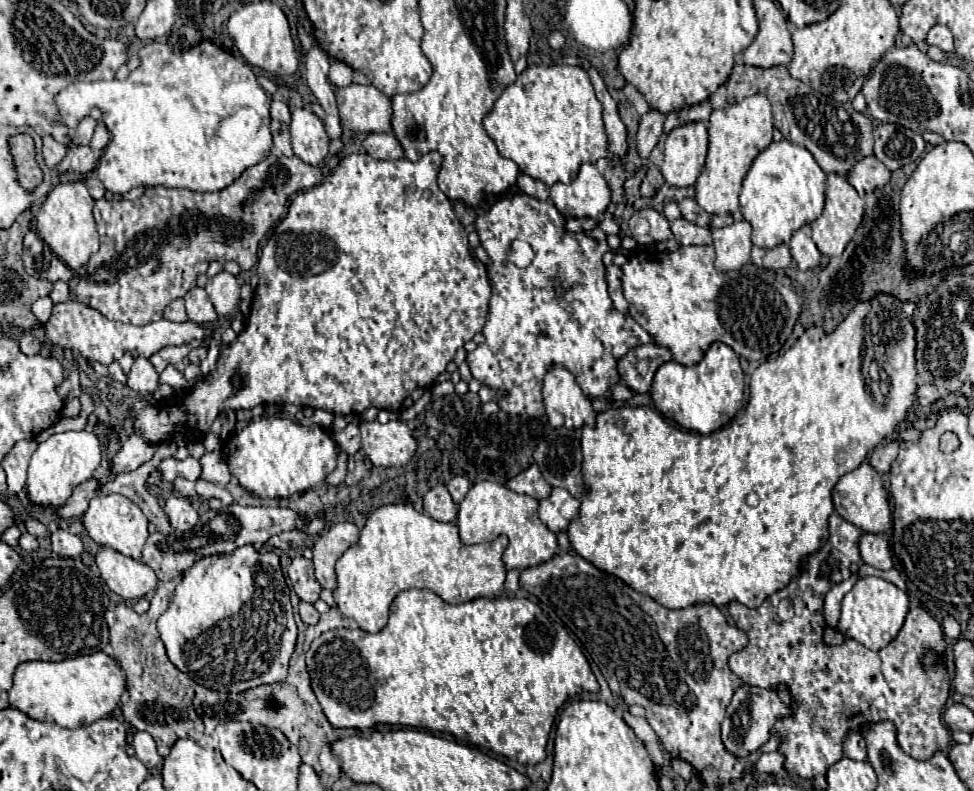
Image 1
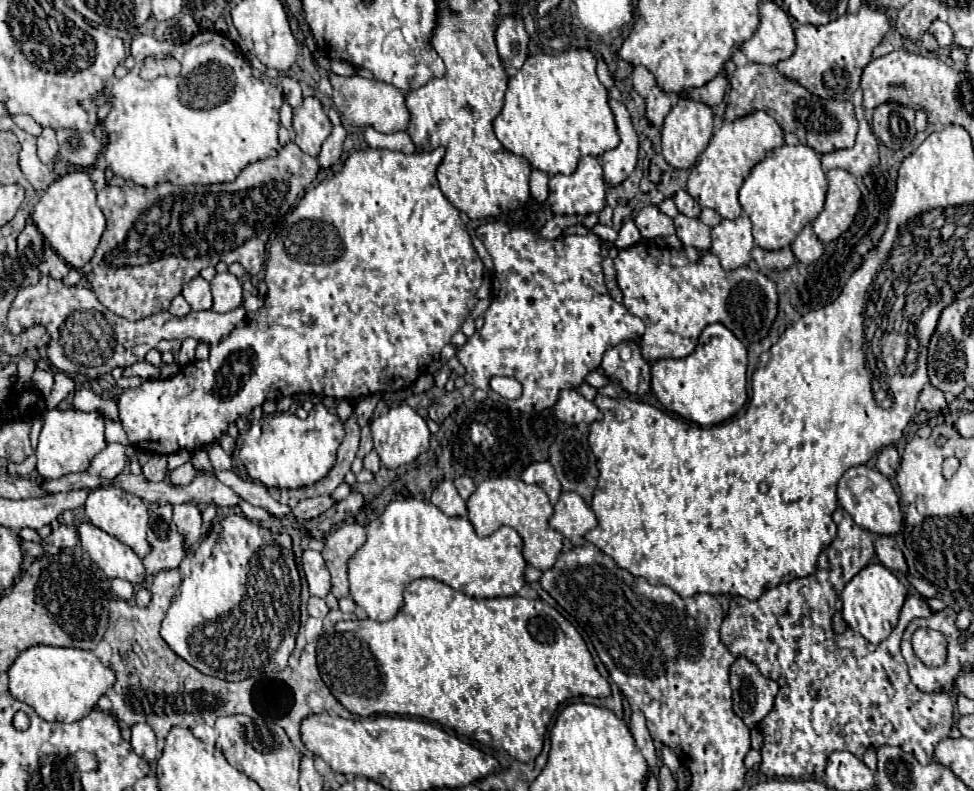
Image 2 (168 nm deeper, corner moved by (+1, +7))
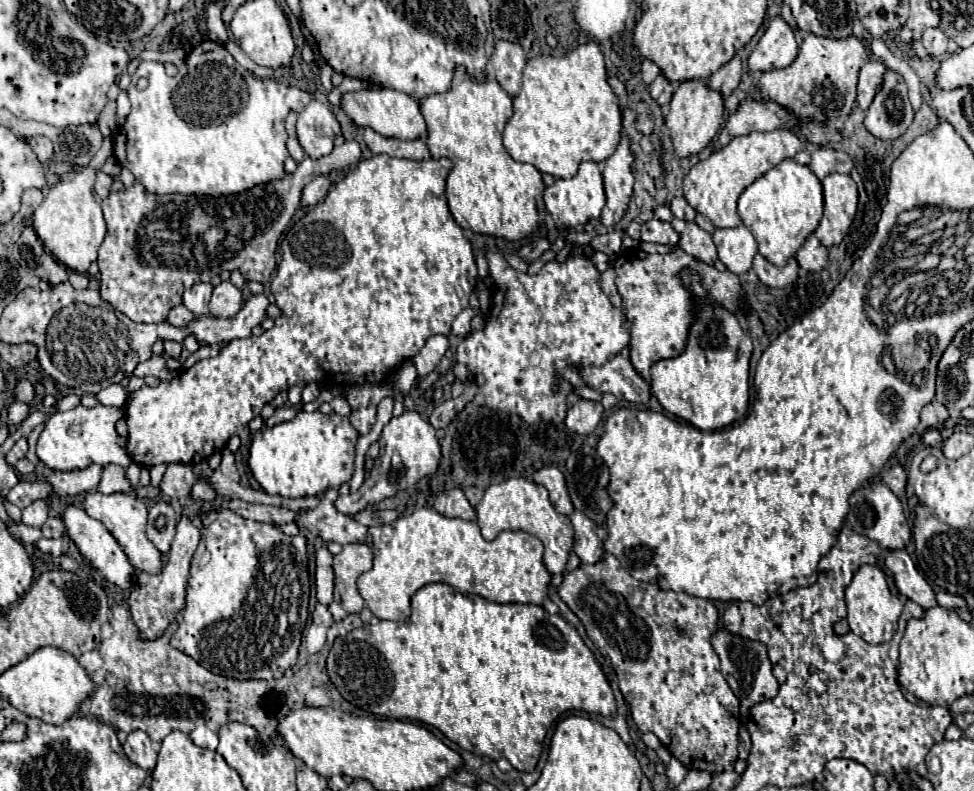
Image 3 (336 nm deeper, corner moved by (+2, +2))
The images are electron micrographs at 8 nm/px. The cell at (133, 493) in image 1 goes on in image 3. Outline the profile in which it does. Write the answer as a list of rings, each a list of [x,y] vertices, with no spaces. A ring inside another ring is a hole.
[[[20,481],[16,487],[12,487],[6,495],[6,499],[10,503],[14,503],[16,507],[24,509],[28,507],[32,501],[36,499],[46,499],[48,495],[52,495],[52,487],[46,481],[36,481],[36,483],[26,483]]]

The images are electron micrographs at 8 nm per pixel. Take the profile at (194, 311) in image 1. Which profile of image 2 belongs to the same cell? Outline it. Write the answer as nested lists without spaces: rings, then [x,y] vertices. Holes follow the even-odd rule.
[[[197,276],[197,278],[193,278],[191,282],[185,284],[183,296],[185,296],[185,300],[189,302],[191,310],[209,310],[209,308],[211,308],[209,282],[203,280],[201,276]]]

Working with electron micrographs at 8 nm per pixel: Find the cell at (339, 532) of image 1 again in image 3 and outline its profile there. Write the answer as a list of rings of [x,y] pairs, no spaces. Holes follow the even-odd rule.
[[[364,543],[344,545],[342,553],[334,555],[334,601],[338,601],[348,613],[360,613],[364,603],[356,587],[356,579],[372,569],[372,549]]]

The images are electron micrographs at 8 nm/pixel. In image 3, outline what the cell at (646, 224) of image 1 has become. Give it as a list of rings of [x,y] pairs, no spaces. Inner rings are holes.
[[[652,219],[642,225],[642,241],[648,243],[664,243],[664,245],[676,245],[678,243],[678,233],[672,229],[670,223]]]

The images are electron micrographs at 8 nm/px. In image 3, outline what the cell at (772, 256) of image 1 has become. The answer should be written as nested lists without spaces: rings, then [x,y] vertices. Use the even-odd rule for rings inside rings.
[[[762,255],[754,257],[754,265],[752,269],[756,271],[758,279],[768,285],[768,287],[788,287],[790,283],[794,283],[798,279],[798,261],[790,259],[786,267],[776,267],[770,261],[766,261]]]

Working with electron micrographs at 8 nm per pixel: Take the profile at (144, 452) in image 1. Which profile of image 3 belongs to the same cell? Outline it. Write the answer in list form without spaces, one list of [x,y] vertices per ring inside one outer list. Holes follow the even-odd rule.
[[[90,465],[88,469],[78,469],[72,473],[50,473],[46,483],[52,485],[52,493],[58,497],[74,497],[96,489],[102,475],[100,465]]]

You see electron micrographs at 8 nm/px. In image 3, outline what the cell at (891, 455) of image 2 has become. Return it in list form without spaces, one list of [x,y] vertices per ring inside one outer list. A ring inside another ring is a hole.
[[[892,465],[884,475],[882,475],[884,483],[898,495],[898,497],[904,497],[906,495],[906,471],[902,465]]]

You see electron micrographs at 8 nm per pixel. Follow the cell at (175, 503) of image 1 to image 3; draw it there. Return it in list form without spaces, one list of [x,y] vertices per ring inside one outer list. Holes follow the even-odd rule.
[[[184,517],[178,525],[176,525],[176,537],[172,541],[170,547],[170,555],[168,555],[168,563],[162,569],[160,575],[148,575],[148,573],[138,573],[136,577],[136,585],[130,593],[128,605],[130,605],[130,615],[134,625],[138,627],[140,639],[144,641],[154,641],[156,637],[160,637],[166,627],[176,619],[176,615],[184,609],[186,603],[186,585],[188,585],[188,569],[190,569],[190,561],[192,555],[198,547],[200,541],[200,531],[198,527],[194,527],[190,523],[188,517]]]

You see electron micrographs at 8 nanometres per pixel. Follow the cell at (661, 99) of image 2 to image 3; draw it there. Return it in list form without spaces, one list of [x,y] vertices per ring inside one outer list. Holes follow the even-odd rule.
[[[658,75],[656,79],[654,79],[654,83],[650,85],[650,95],[652,95],[652,99],[656,101],[656,103],[660,103],[660,105],[664,105],[664,103],[670,103],[670,99],[672,99],[672,95],[674,95],[674,83],[670,83],[664,75]]]

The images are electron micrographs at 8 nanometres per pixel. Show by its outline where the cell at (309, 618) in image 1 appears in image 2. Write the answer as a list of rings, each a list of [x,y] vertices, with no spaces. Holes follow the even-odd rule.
[[[311,596],[309,602],[307,602],[307,612],[309,612],[309,616],[313,616],[313,618],[325,618],[327,612],[329,612],[329,608],[327,608],[327,604],[325,604],[323,598]]]

